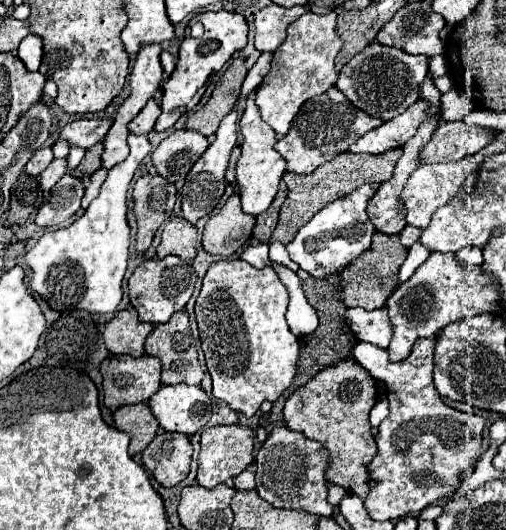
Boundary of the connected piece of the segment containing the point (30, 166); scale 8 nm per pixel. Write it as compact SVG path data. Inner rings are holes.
M43 147L43 149L39 149L39 151L29 159L29 163L25 165L25 173L27 173L27 175L39 175L51 161L53 161L51 147Z

